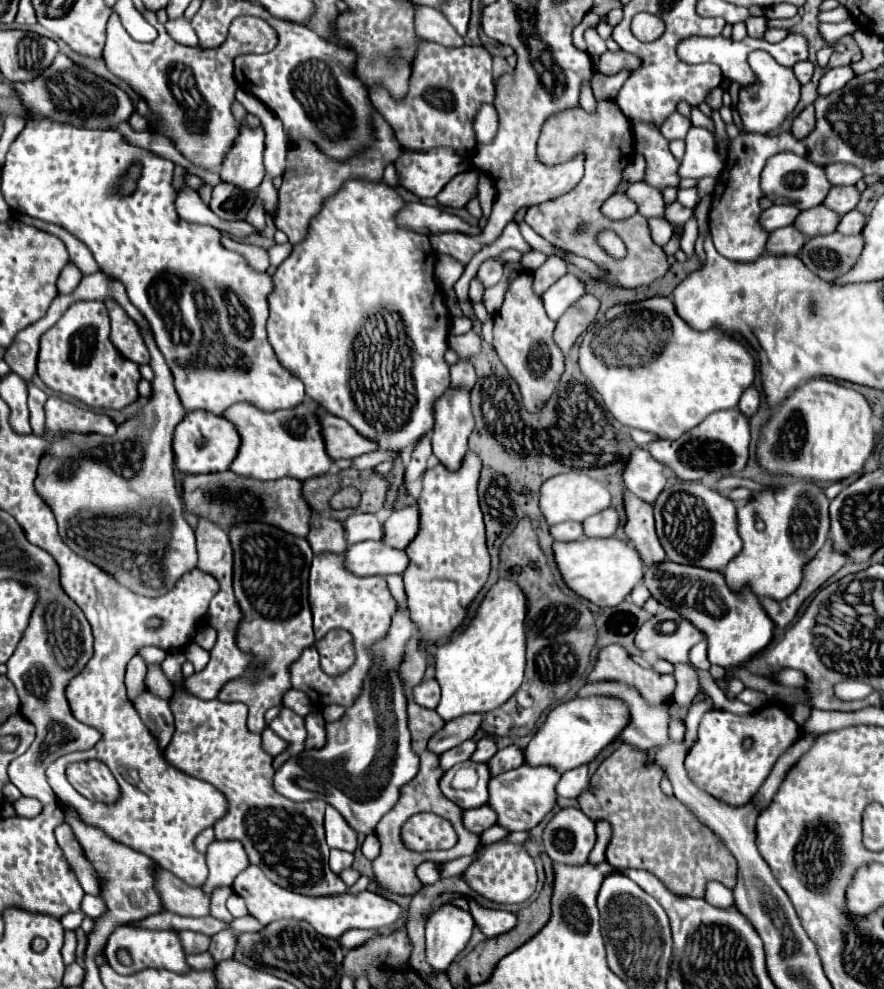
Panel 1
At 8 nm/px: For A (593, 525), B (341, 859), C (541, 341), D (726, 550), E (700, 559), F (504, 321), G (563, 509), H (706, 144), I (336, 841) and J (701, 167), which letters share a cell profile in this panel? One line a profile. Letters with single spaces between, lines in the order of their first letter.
A
B
C F
D E
G
H J
I

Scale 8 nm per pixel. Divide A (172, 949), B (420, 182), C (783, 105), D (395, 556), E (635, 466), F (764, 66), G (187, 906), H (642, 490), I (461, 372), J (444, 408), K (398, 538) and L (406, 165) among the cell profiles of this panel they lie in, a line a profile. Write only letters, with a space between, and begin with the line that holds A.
A
B L
C F
D
E H
G
I
J
K

